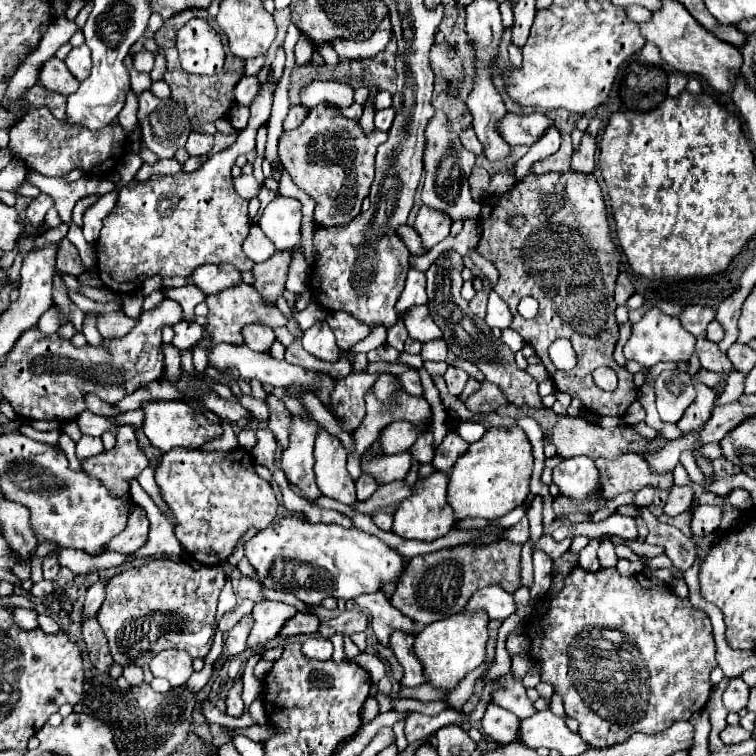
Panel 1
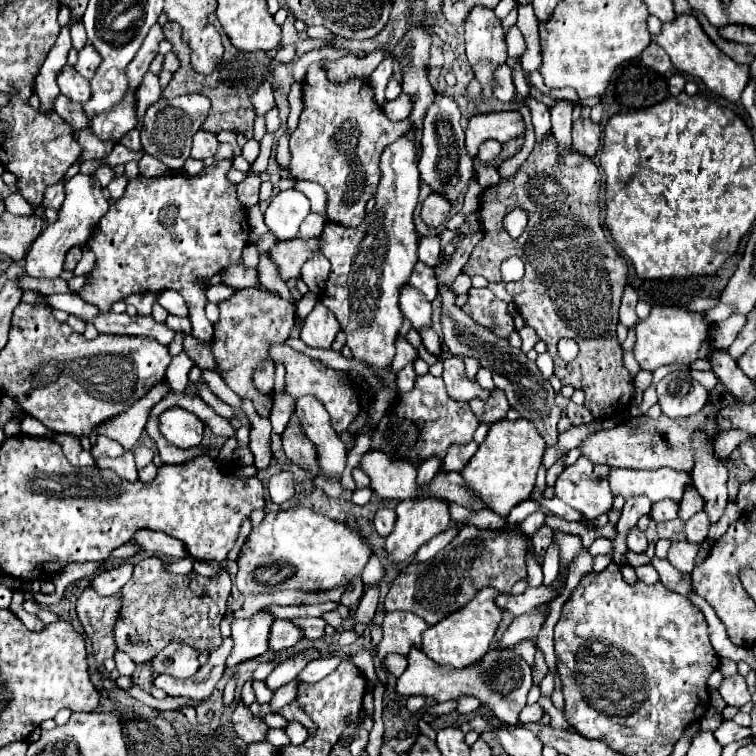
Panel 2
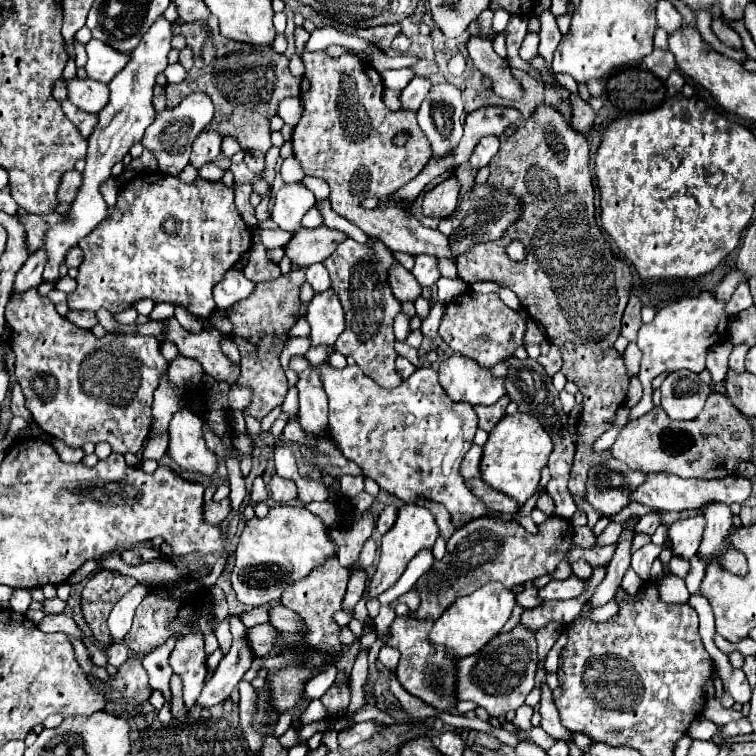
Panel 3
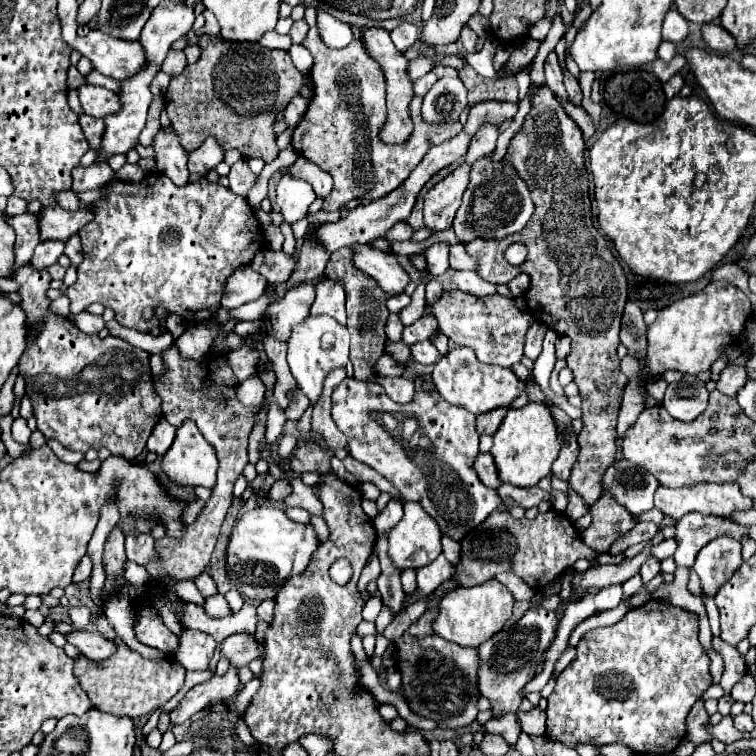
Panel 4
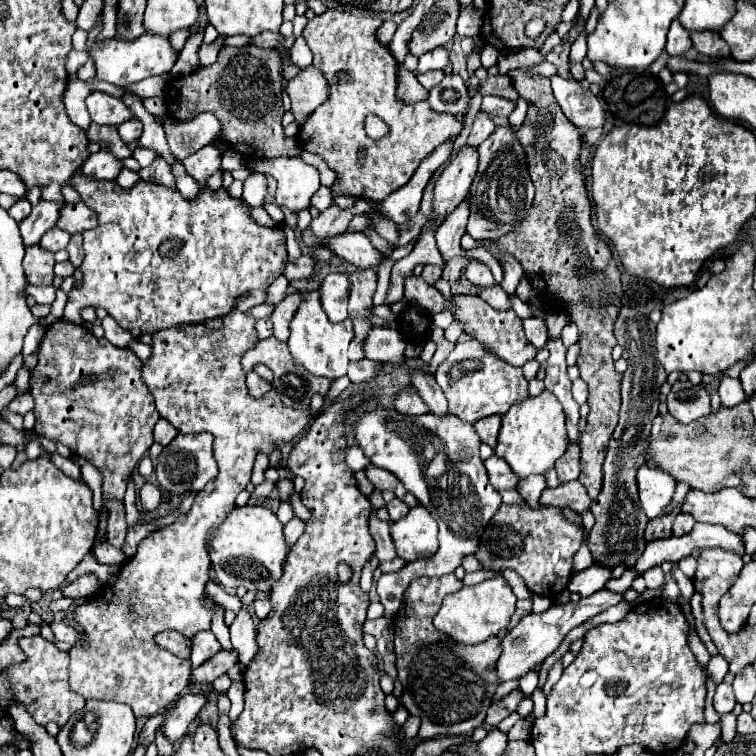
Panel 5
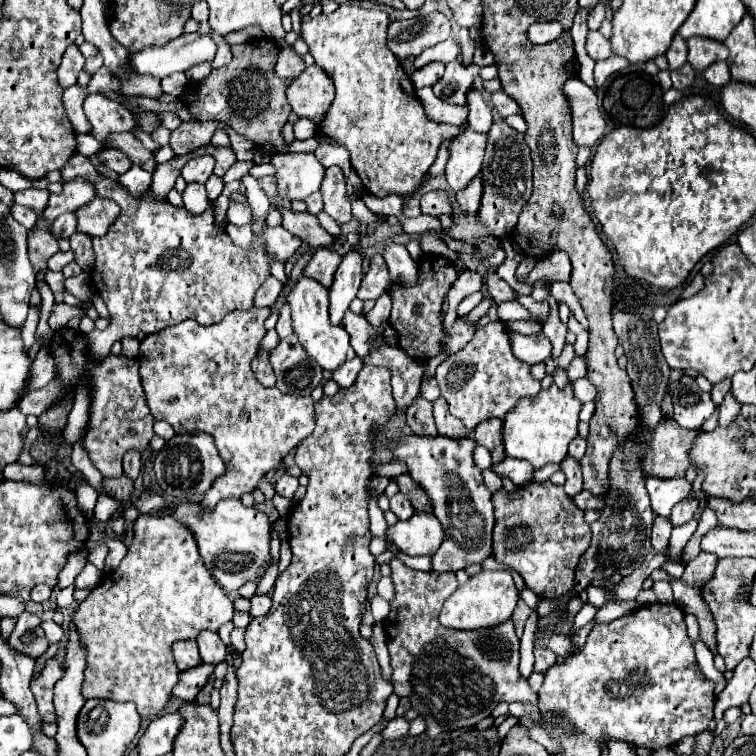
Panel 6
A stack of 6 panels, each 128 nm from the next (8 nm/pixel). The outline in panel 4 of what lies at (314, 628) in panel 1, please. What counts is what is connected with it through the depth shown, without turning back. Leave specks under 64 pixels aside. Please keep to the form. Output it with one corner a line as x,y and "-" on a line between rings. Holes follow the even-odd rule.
240,632
240,634
232,634
222,642
222,656
226,656
230,660
230,664
242,668
248,666
252,660
260,658
260,642
256,640
254,634
250,632

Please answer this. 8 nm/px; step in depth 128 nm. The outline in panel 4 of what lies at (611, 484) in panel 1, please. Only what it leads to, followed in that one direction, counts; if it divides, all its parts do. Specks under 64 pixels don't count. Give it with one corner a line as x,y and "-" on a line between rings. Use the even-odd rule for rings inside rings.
694,484
688,488
656,488
654,506
680,520
688,512
730,516
734,510
752,508
752,500
740,492
738,484

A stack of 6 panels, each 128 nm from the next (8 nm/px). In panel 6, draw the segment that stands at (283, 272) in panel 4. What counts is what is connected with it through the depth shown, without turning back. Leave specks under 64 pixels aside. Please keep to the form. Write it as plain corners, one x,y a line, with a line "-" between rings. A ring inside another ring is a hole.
320,248
312,254
312,258
304,266
302,274
328,288
332,284
332,278
334,278
334,272
336,272
340,260
342,260
342,256
338,252
334,252
330,248

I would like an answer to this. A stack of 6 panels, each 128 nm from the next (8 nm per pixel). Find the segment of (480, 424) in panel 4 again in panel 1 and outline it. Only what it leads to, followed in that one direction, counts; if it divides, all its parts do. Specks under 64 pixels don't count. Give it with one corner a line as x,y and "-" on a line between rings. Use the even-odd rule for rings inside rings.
484,380
480,390
470,394
468,400
466,400
466,408
468,410
472,410
472,412
484,412
484,414
494,412
502,404
506,404
504,394
500,392
498,386
492,386
488,380

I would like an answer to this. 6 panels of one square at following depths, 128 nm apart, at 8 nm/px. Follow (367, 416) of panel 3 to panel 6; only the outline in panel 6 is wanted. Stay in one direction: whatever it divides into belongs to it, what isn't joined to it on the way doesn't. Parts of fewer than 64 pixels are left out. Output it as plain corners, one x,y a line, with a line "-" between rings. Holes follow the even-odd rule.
400,436
396,442
388,442
384,446
396,462
404,462
408,466
408,474
424,492
428,492
428,498
432,500
432,514
440,520
444,528
444,542
438,548
438,552
432,556
432,570
434,572
456,572
460,568
466,568
470,564
480,564
484,558
492,554
492,528
494,528
494,504
492,504
492,492
486,488
482,470
474,464
474,448
476,440
468,436
468,440
448,440
448,436
-
380,578
380,582
378,582
376,588
378,588
378,596
380,598
384,598
388,602
394,600
394,584
392,584
390,578

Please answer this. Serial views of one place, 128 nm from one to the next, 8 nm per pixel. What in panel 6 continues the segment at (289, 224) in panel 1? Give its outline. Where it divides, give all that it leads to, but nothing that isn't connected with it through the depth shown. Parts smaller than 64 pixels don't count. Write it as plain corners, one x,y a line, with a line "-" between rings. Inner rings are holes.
310,152
274,154
270,164
276,168
278,196
294,202
306,200
312,192
320,190
324,166

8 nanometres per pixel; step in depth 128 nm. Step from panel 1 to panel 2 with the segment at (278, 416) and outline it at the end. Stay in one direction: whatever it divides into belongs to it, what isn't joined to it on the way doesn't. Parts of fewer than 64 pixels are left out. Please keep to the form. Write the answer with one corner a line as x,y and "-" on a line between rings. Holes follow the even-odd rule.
296,414
290,416
284,432
282,432
282,448
286,456
296,462
300,468
318,474
316,464
316,448
314,444
304,436
304,430
300,428
300,422
296,420

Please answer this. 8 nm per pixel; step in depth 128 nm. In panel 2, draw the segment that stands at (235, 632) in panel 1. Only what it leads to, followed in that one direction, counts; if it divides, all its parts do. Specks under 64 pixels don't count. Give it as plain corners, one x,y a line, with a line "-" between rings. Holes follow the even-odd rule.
224,638
220,648
216,648
210,654
208,662
204,666
200,666
192,678
176,680
176,678
170,678
168,674
162,674
162,676
156,676
154,686
164,690
168,696
186,696
186,698
194,698
194,700
204,700
212,694
214,686
222,678
226,660
228,660
228,652
232,652
232,638

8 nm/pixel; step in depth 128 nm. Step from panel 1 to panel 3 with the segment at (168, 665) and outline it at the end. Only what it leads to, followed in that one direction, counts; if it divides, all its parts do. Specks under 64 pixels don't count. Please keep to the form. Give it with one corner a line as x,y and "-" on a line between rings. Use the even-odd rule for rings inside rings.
188,634
180,638
168,658
174,674
182,678
184,684
184,702
186,706
194,706
206,676
206,654
204,654
204,638
200,634

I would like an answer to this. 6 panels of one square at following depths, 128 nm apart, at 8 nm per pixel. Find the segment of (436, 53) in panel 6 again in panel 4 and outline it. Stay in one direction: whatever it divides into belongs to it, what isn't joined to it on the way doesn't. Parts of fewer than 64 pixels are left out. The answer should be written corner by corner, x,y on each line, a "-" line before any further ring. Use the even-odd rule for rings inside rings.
416,58
416,60
408,62
406,76
408,76
410,80
418,80
418,78
422,78
426,72
430,72
432,66
434,66
434,64
432,64
428,58

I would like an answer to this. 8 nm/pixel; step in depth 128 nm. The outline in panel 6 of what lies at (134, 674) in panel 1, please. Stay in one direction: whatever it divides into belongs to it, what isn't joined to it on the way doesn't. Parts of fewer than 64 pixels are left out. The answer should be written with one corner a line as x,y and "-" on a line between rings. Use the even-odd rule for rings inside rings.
42,622
42,628
46,632
48,642
60,642
64,638
64,628
56,622

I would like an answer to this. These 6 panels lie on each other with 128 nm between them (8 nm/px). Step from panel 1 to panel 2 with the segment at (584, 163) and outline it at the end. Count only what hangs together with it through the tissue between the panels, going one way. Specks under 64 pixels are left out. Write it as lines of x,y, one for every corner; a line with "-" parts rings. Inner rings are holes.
578,118
572,128
572,138
576,152
594,158
600,146
600,126
594,124
590,118

